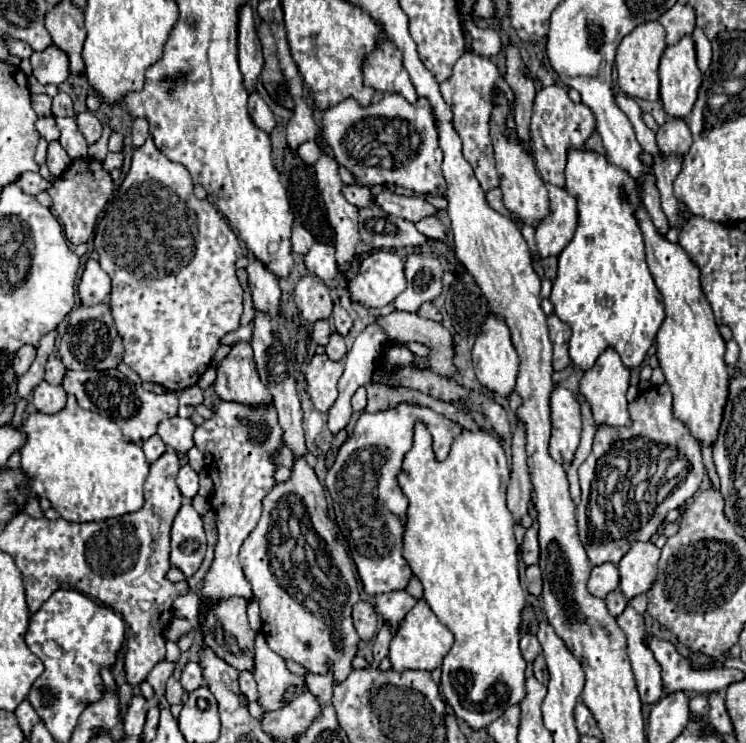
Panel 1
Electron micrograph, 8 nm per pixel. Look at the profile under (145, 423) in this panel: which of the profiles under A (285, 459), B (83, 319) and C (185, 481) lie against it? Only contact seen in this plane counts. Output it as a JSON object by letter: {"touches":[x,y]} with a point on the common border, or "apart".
{"A":"apart","B":{"touches":[92,369]},"C":"apart"}

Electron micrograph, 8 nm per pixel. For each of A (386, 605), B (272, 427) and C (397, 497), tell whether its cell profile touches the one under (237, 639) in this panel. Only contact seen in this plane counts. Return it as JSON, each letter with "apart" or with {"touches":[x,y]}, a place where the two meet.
{"A":"apart","B":{"touches":[221,600]},"C":"apart"}

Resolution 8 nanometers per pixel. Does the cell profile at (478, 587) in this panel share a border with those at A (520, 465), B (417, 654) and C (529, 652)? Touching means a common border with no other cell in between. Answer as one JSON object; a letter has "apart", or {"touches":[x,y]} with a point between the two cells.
{"A":{"touches":[506,495]},"B":{"touches":[443,625]},"C":{"touches":[520,649]}}

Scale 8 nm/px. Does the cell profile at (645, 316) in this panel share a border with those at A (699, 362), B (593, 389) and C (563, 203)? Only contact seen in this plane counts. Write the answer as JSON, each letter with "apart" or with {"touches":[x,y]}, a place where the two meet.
{"A":{"touches":[650,272]},"B":{"touches":[615,351]},"C":{"touches":[577,218]}}

